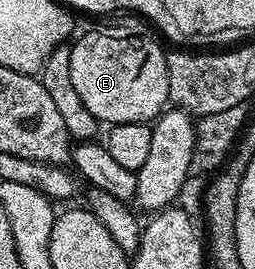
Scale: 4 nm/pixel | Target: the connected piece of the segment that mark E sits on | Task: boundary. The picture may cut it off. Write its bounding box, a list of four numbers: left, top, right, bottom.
[71,31,170,126]

